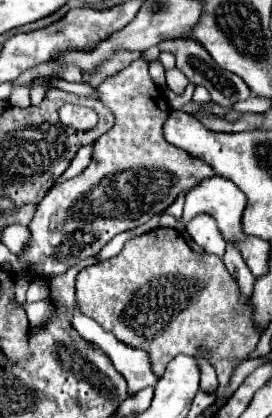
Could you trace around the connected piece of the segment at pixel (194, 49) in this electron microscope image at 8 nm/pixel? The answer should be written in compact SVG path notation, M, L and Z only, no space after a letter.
M192 38L166 40L166 42L160 42L158 48L160 48L160 52L172 52L172 54L176 56L176 68L180 68L192 84L204 86L204 88L210 92L214 104L218 104L218 106L222 106L222 108L232 108L236 102L248 100L248 98L252 96L252 92L248 90L246 82L244 82L240 76L236 76L236 74L232 74L232 72L220 68L220 66L212 60L212 56L208 54L208 50L204 50L204 46L202 46L198 40L192 40Z

